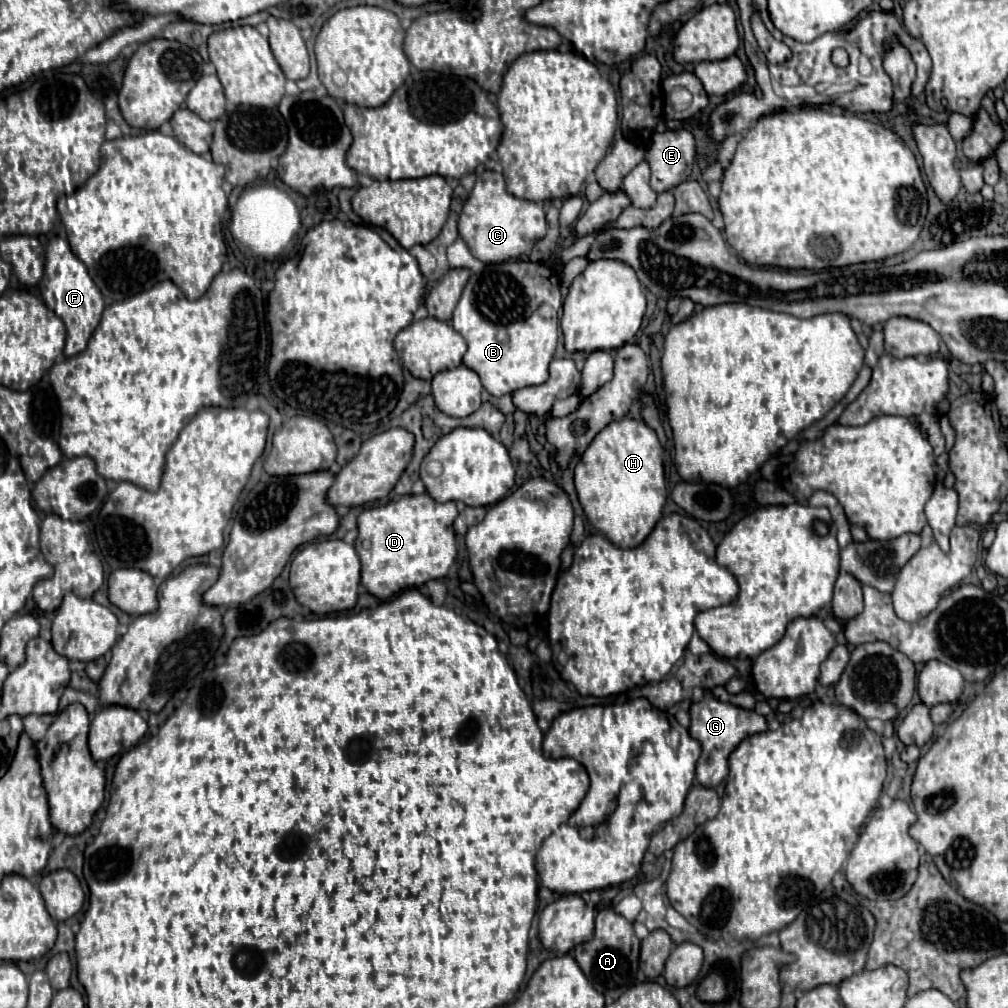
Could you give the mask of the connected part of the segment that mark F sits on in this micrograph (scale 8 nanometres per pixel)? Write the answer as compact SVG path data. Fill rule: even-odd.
M59 238L51 240L51 244L47 246L47 260L44 263L41 297L45 304L65 322L65 328L67 328L65 356L71 358L87 348L87 342L101 320L105 302L99 288L87 274L85 264L79 258L75 258L75 254L71 252L65 240L59 240Z

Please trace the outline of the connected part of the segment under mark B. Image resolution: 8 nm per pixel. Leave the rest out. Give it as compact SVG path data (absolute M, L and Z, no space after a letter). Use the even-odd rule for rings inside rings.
M509 260L471 274L453 312L453 328L469 346L463 364L479 374L489 394L511 394L525 386L543 384L549 378L549 362L559 338L559 306L559 276L547 264Z

